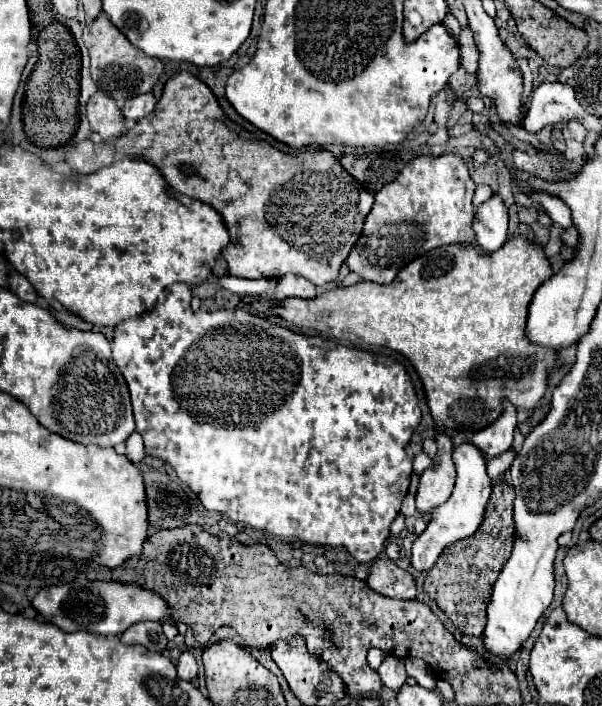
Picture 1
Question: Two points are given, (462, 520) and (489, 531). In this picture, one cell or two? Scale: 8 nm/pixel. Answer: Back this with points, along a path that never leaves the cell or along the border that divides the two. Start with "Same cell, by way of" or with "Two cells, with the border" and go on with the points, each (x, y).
Two cells, with the border (428, 572), (437, 562), (445, 547), (461, 539), (466, 539), (477, 532), (477, 529), (479, 529), (483, 522), (484, 514), (489, 504), (492, 485)

